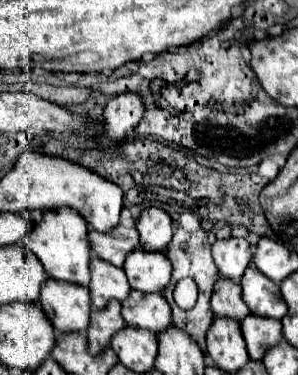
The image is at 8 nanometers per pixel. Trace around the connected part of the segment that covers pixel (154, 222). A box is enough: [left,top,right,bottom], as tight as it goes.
[136,207,172,251]

